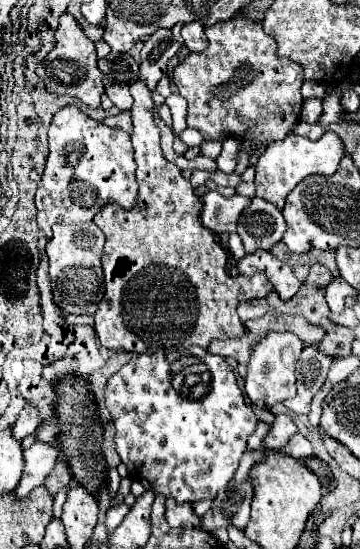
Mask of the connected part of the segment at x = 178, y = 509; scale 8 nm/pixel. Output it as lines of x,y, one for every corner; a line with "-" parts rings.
167,500
165,516
173,528
201,528
201,518
195,514
191,504
175,504

